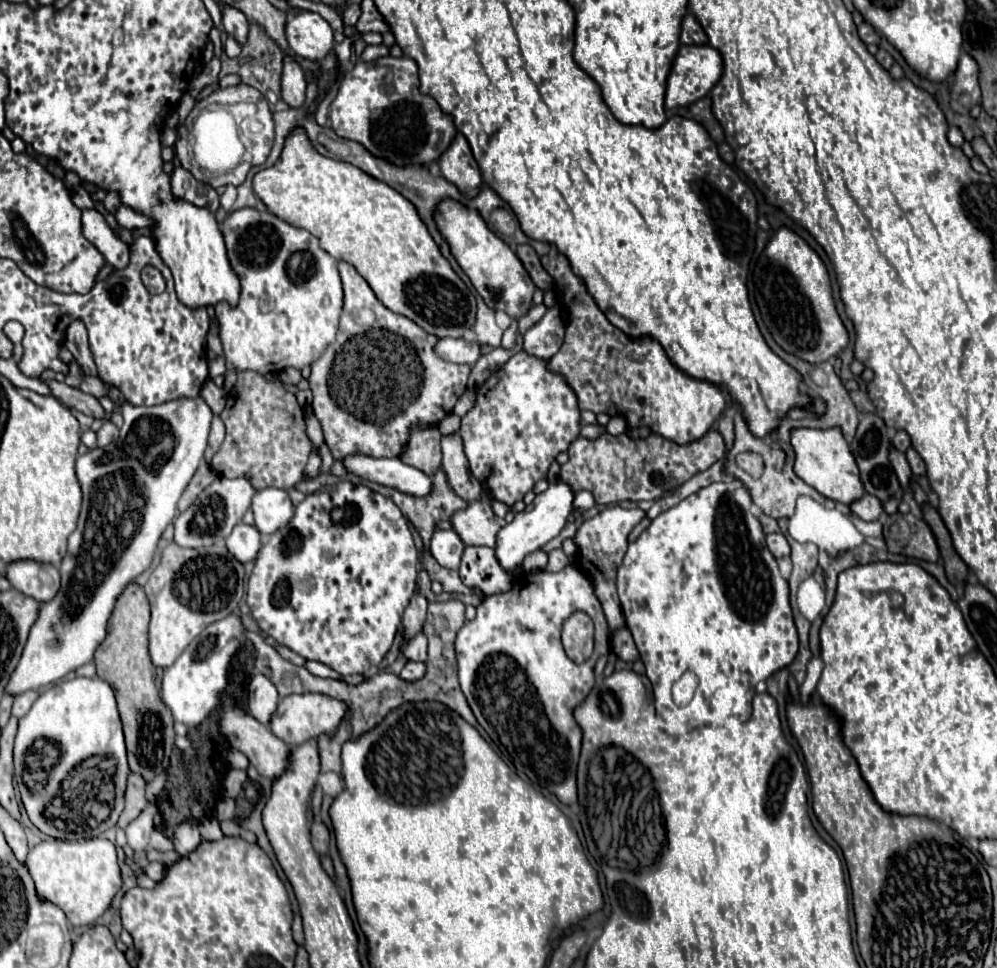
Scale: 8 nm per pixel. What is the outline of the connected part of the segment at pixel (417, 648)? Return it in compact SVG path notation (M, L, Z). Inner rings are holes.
M418 633L418 635L414 635L412 639L406 641L406 645L404 645L404 655L406 655L406 659L410 659L410 661L424 661L424 659L426 659L426 649L428 649L426 635L424 635L424 633Z

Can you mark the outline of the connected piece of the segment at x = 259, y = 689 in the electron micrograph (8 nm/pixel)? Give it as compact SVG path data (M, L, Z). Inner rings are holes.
M262 673L253 675L248 686L249 712L260 723L268 723L276 705L278 705L278 691L270 683L270 679L266 679Z

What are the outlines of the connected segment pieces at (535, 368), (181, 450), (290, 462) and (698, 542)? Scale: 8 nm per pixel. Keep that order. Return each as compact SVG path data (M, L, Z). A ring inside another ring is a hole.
M524 351L514 353L508 363L498 369L482 387L476 391L474 409L462 417L460 437L464 441L464 453L470 461L470 471L484 485L486 491L498 501L506 505L514 505L522 501L522 497L532 491L534 483L544 479L550 463L558 453L566 451L570 441L580 433L580 411L574 399L574 391L570 391L568 383L550 371L546 371L546 361L534 359Z
M200 396L172 399L154 407L130 405L126 401L120 405L120 411L124 425L120 427L118 441L104 449L96 447L76 459L76 475L84 493L78 527L68 537L68 553L60 563L60 591L54 599L40 603L38 619L30 629L22 657L6 687L12 695L20 695L28 689L40 689L92 661L98 643L106 637L106 623L110 619L110 611L114 609L114 599L128 583L150 567L158 539L166 525L176 517L178 499L202 461L213 412Z
M240 371L232 391L226 395L226 407L220 417L226 425L226 439L210 463L218 475L230 479L248 477L256 491L266 487L290 489L300 481L312 481L304 469L316 447L306 435L304 409L280 381L266 379L254 371Z
M732 479L732 481L720 481L720 483L710 483L708 487L702 487L700 491L692 493L690 497L686 497L684 501L680 501L676 507L660 513L646 531L642 531L642 535L630 543L626 557L618 569L618 597L620 597L620 605L626 617L626 625L630 629L630 633L634 635L636 647L642 655L642 661L646 665L646 675L654 687L654 701L656 701L656 713L658 717L664 721L664 727L670 735L680 735L686 731L692 731L698 727L698 723L714 723L714 725L726 725L726 723L744 723L750 719L752 713L752 697L756 693L756 685L764 679L768 679L774 671L786 667L792 663L792 659L798 653L798 633L794 627L794 619L792 619L792 609L788 603L788 583L784 581L784 577L778 571L776 559L770 555L770 551L766 551L766 543L764 543L764 531L760 527L760 521L752 515L750 511L752 505L752 497L750 491L744 487L744 483L740 479ZM684 671L692 671L700 677L700 685L694 693L694 699L682 707L676 709L674 701L672 701L672 685L682 677Z

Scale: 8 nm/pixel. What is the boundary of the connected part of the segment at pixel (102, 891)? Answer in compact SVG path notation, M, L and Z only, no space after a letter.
M104 837L82 841L46 839L28 853L26 867L34 879L38 897L60 907L74 927L94 923L110 907L112 897L122 885L116 847Z

